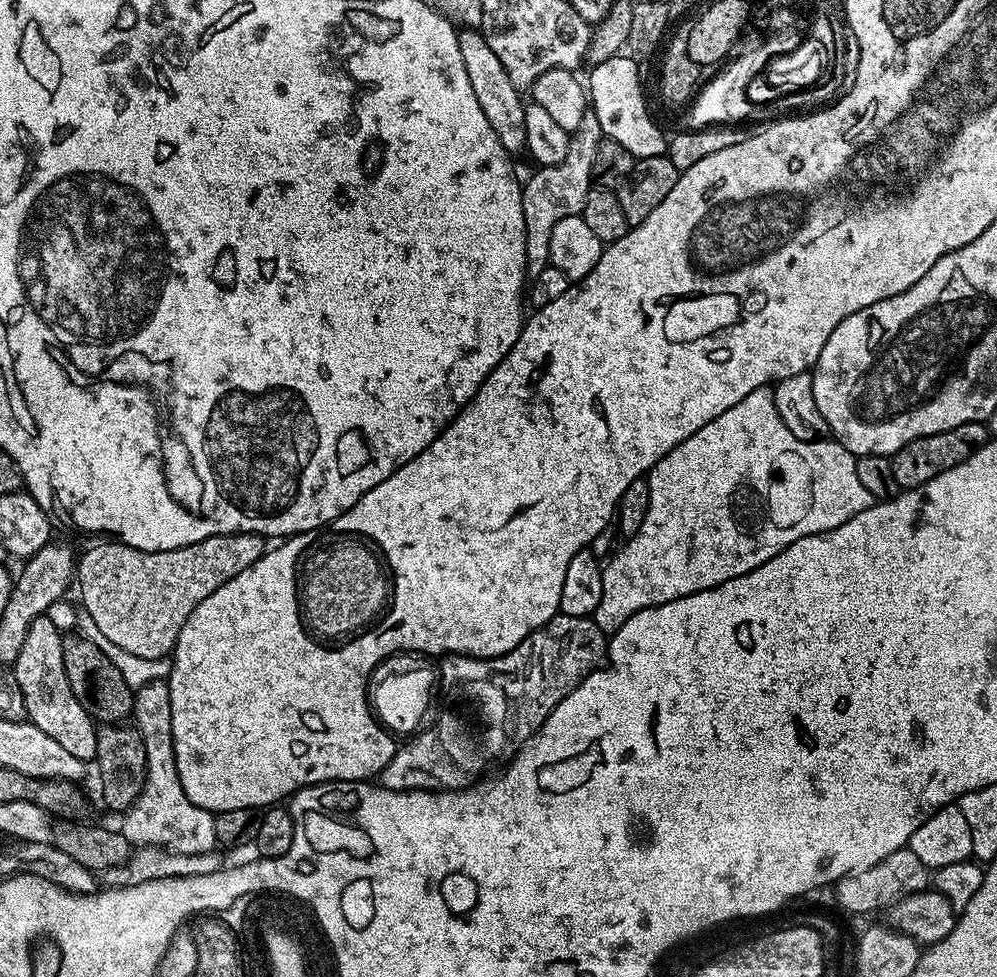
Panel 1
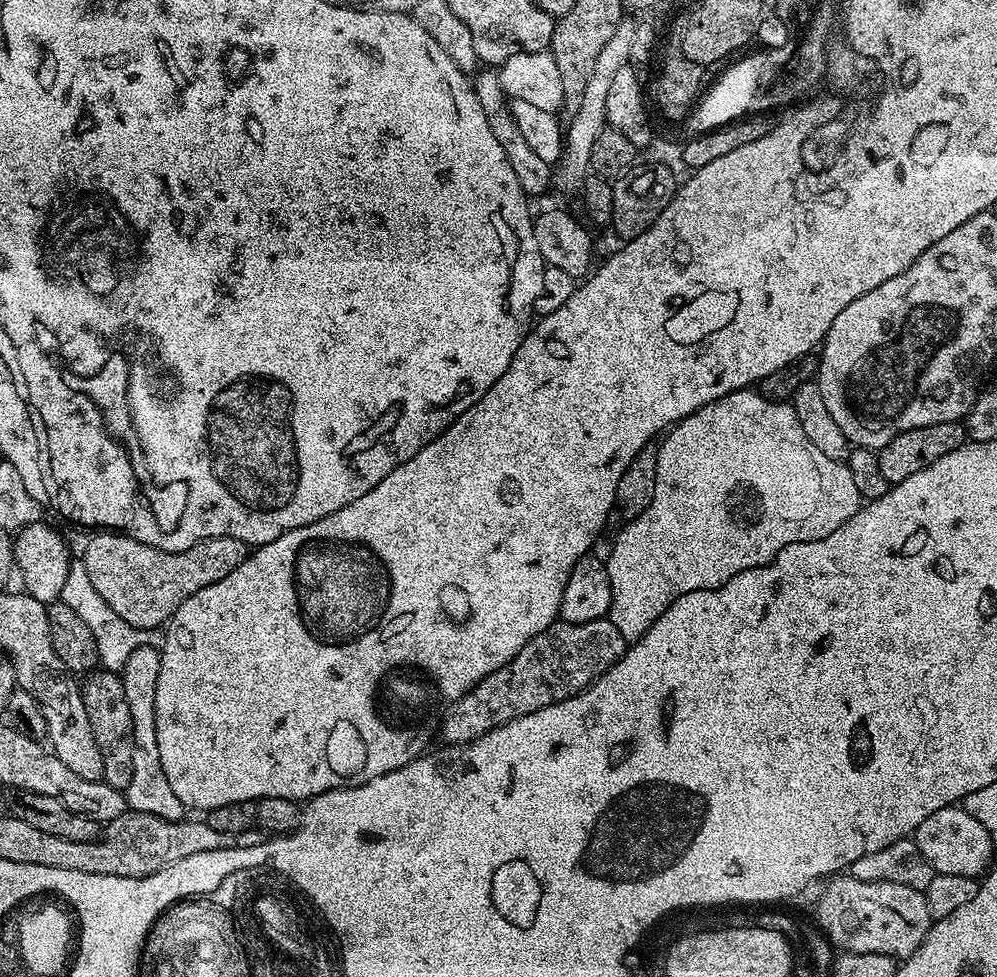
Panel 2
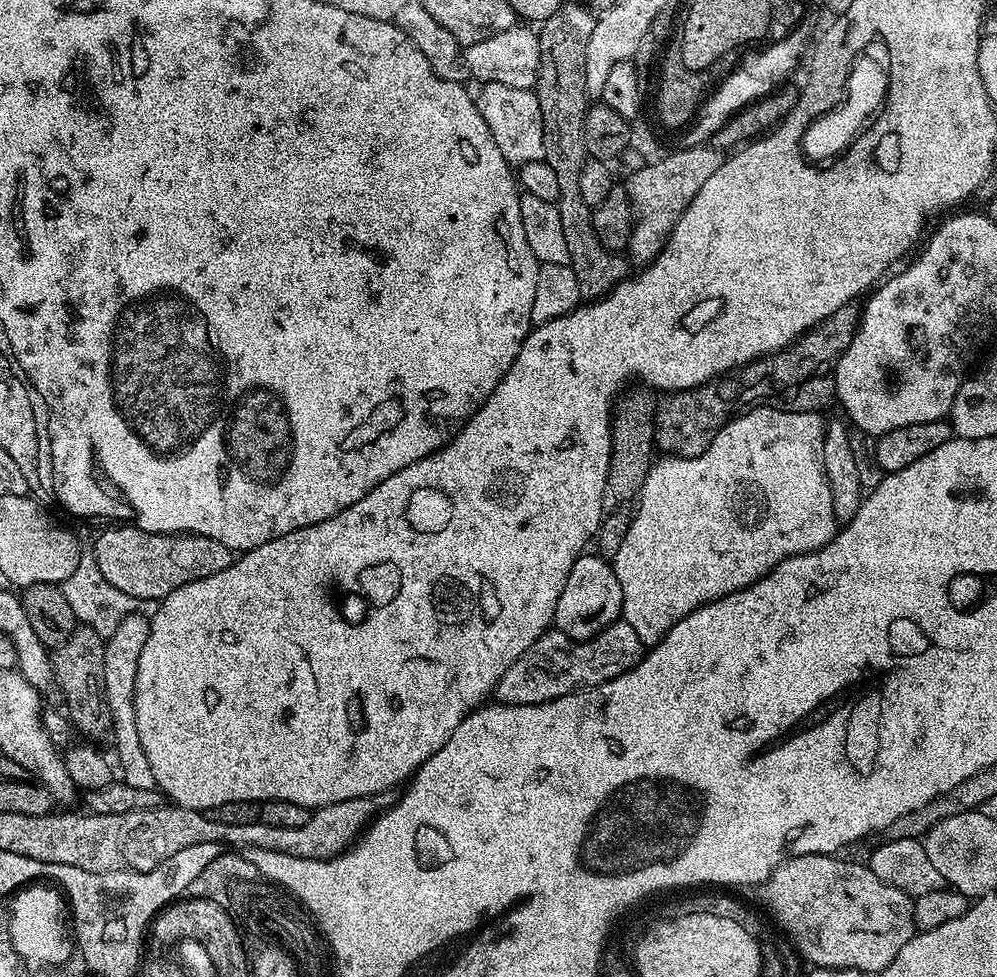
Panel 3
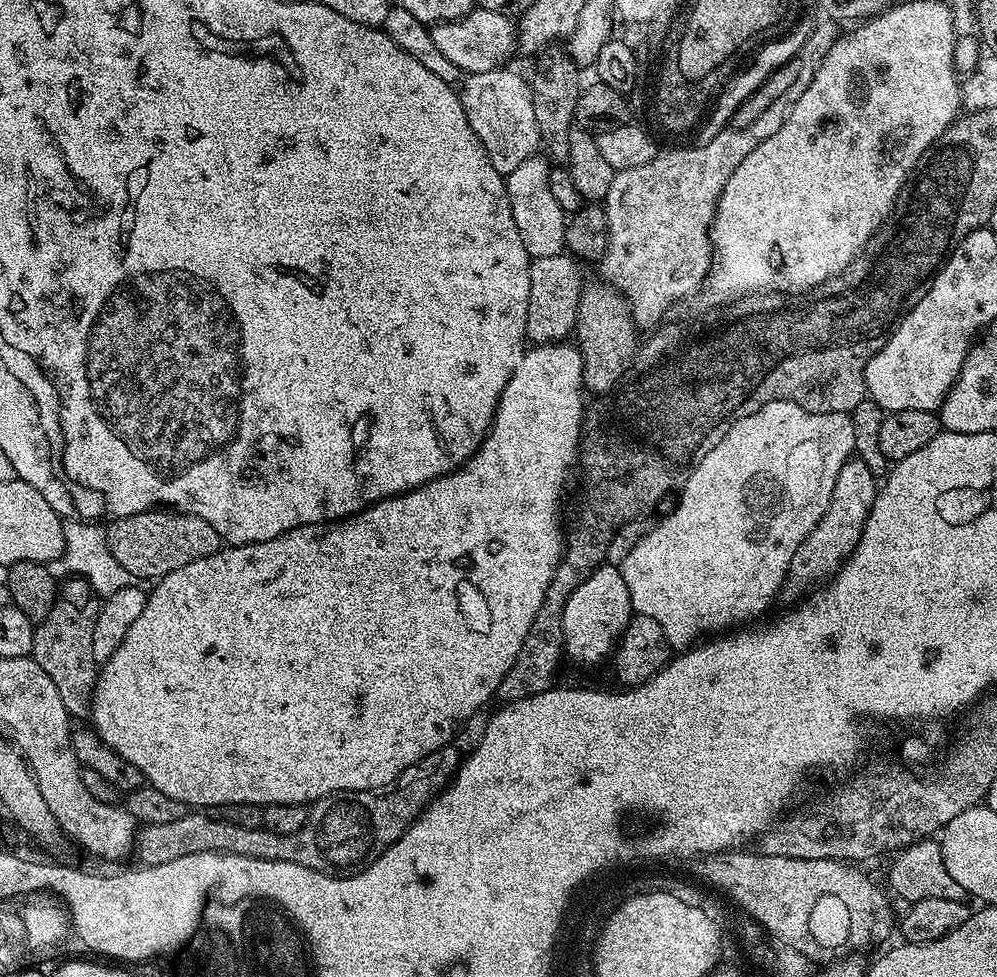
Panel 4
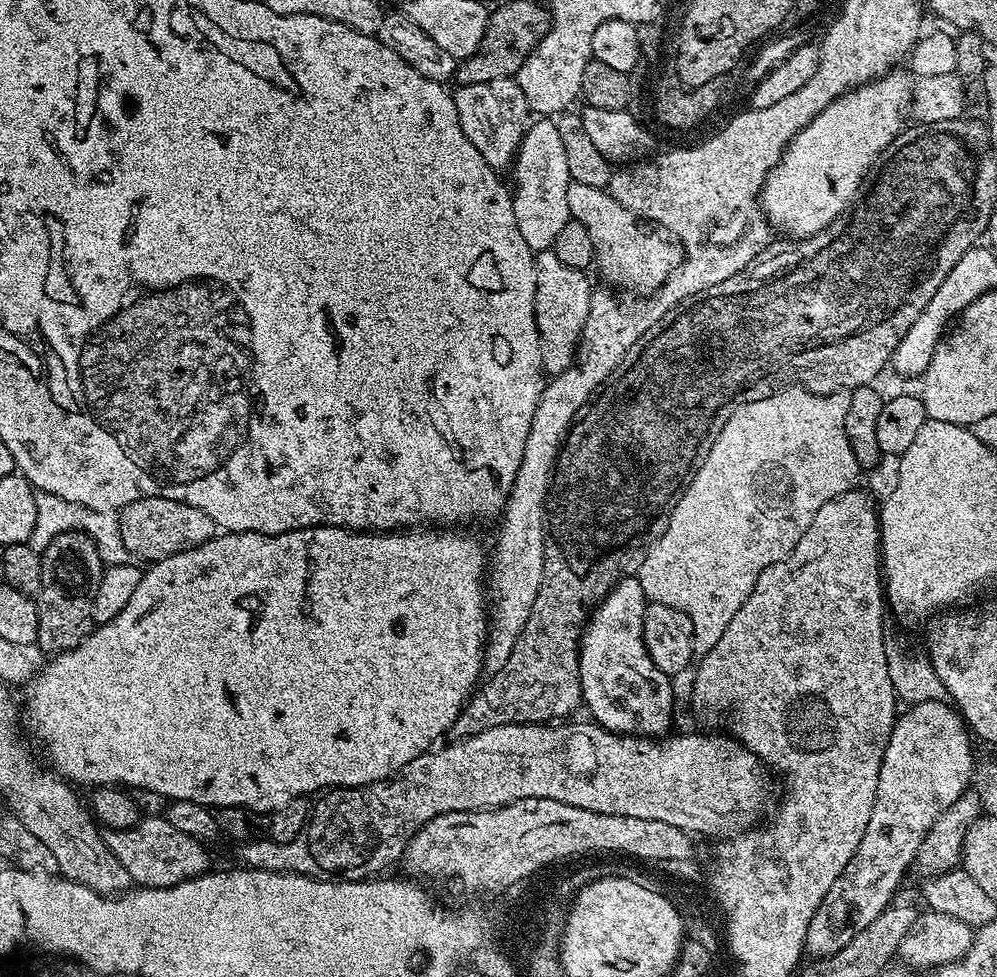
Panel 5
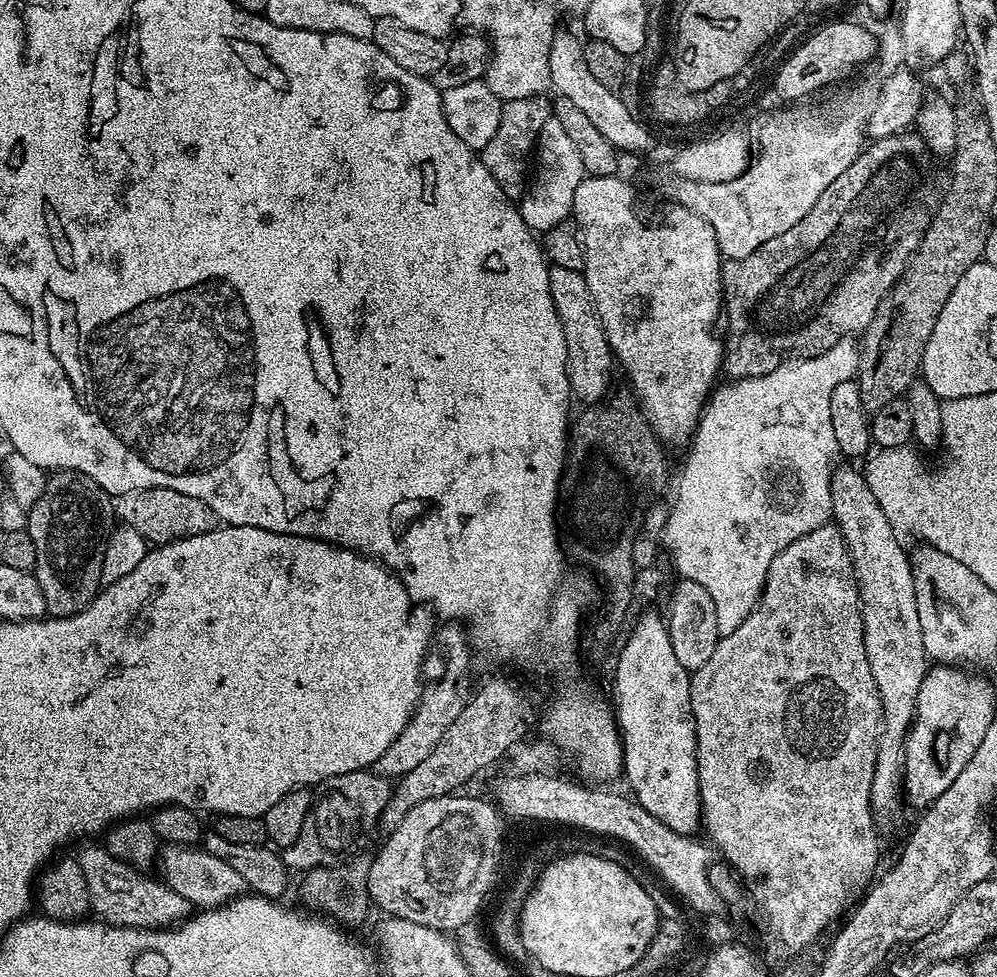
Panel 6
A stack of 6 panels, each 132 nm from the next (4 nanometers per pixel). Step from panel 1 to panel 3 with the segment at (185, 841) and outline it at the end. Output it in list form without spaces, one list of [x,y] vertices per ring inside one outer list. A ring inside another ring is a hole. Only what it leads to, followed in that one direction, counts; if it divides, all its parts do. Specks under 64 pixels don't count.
[[[143,615],[128,616],[114,630],[114,634],[104,642],[104,697],[106,706],[110,706],[112,734],[110,744],[116,747],[116,760],[119,775],[130,786],[141,790],[156,788],[154,770],[150,770],[150,758],[146,758],[146,750],[142,750],[142,742],[138,739],[138,728],[134,718],[134,678],[138,674],[138,658],[143,655],[150,624]]]

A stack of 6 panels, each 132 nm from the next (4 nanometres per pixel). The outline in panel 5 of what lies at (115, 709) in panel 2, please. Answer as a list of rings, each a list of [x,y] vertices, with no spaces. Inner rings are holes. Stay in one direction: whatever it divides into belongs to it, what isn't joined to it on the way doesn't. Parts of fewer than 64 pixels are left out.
[[[83,534],[56,536],[40,553],[42,582],[34,599],[38,610],[36,644],[47,654],[77,648],[92,631],[94,590],[98,590],[102,561],[91,537]]]

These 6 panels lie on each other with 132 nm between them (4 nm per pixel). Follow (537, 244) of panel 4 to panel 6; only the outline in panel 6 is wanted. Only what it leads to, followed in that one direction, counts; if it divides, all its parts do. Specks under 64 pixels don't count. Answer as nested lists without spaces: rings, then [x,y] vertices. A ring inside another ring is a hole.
[[[549,118],[546,126],[542,126],[539,138],[536,139],[534,171],[531,173],[530,183],[524,195],[518,200],[522,222],[526,222],[526,226],[533,234],[546,233],[554,226],[558,226],[558,222],[572,216],[574,194],[584,181],[585,175],[582,154],[578,154],[578,149],[574,146],[574,142],[570,142],[566,130],[562,130],[562,122]]]

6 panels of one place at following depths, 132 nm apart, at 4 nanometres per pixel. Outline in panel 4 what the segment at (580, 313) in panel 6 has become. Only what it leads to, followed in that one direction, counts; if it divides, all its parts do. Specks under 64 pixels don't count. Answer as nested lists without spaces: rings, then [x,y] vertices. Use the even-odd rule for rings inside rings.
[[[568,254],[532,260],[526,336],[533,345],[563,341],[567,337],[564,335],[567,332],[569,335],[575,329],[582,287],[579,267],[581,268],[581,265]]]

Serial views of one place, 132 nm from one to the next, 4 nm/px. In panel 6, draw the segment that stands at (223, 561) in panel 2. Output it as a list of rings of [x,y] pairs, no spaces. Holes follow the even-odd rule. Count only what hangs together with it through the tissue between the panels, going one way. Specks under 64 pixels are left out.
[[[143,488],[115,497],[116,515],[125,524],[129,524],[149,545],[159,546],[175,540],[185,540],[198,534],[213,532],[218,527],[214,510],[190,494],[178,494],[178,490],[169,488]]]

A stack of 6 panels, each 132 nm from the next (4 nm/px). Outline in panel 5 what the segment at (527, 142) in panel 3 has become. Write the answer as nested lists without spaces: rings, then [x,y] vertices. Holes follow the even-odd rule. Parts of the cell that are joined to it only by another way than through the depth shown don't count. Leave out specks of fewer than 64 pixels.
[[[498,78],[490,82],[461,84],[455,89],[454,99],[458,110],[458,122],[466,138],[486,158],[491,168],[502,170],[513,161],[520,148],[520,140],[530,120],[530,109],[515,79]]]

